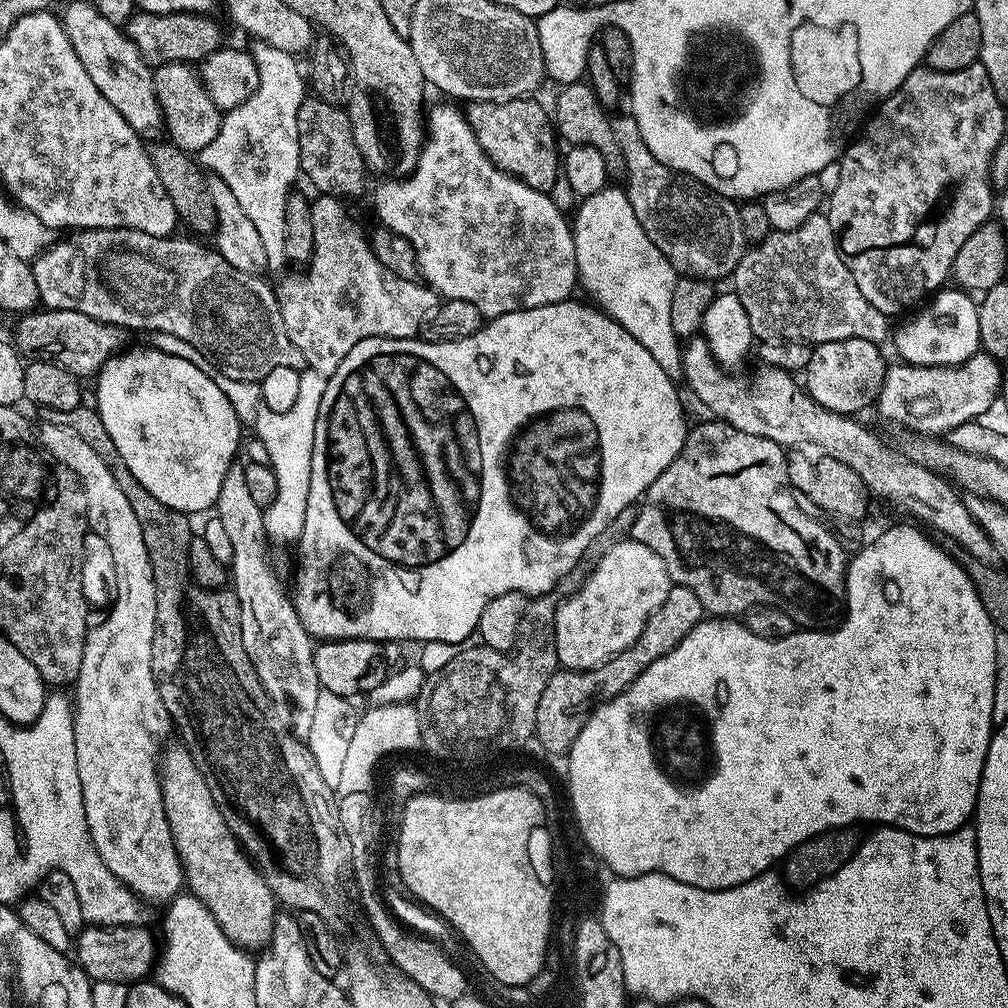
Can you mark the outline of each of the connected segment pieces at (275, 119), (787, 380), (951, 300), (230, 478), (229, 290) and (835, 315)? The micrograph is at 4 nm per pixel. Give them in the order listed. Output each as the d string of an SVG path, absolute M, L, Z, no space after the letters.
M255 41L250 51L259 72L259 86L256 91L240 107L223 115L218 138L210 142L198 154L201 167L207 170L215 179L226 182L234 198L238 198L238 206L246 213L246 218L254 222L258 234L262 238L262 246L266 246L268 268L285 267L286 254L286 202L293 191L292 183L300 171L300 114L301 108L308 99L308 82L298 68L299 61L289 52L280 51L264 41Z
M703 338L689 339L683 345L682 357L683 383L692 387L693 394L712 411L709 413L715 419L725 420L738 430L746 430L746 434L770 438L770 442L778 442L785 450L811 446L823 455L842 462L842 466L850 466L850 470L862 478L873 497L885 496L917 516L914 517L917 521L925 520L930 527L937 528L942 535L961 544L973 556L973 561L992 562L997 559L992 539L972 516L968 500L959 496L961 493L949 479L931 468L918 466L918 462L911 460L901 449L899 452L891 448L878 433L859 424L856 421L859 419L843 412L826 410L826 406L814 402L814 398L810 398L808 391L801 387L791 371L760 366L748 384L746 377L732 376L736 374L717 364L708 350L707 340Z
M951 287L937 291L919 309L921 312L897 334L896 348L903 363L922 367L954 367L981 351L977 301L972 301L973 297L967 291Z
M237 462L230 466L230 470L226 470L226 478L222 478L222 490L218 490L218 498L214 505L215 519L222 522L222 526L226 529L226 535L230 537L230 543L234 549L234 558L230 565L230 588L235 592L238 602L240 603L240 629L242 630L242 646L246 650L246 654L250 658L250 662L254 666L254 670L258 674L258 678L262 682L262 686L266 690L266 694L273 702L279 702L281 705L288 704L288 708L292 711L292 720L290 716L290 728L297 737L306 738L311 732L311 723L313 721L314 706L317 705L318 694L321 690L318 682L318 670L314 670L314 654L312 649L314 647L313 637L308 635L307 630L302 626L302 622L296 613L296 607L292 605L292 597L280 585L280 580L276 577L276 572L272 569L272 560L268 557L268 544L270 545L270 537L264 530L264 509L258 506L258 502L254 502L254 497L250 495L250 489L246 482L246 474L244 473L244 464Z
M85 228L83 230L73 231L65 240L57 239L46 251L41 252L35 260L31 261L34 282L38 286L40 295L39 303L44 308L57 308L58 310L78 310L90 318L94 318L103 324L113 324L117 330L129 330L128 328L145 328L148 334L156 331L166 331L167 334L174 334L178 338L183 338L185 342L190 342L197 350L203 352L204 356L212 361L213 365L221 372L222 375L229 376L234 380L261 381L264 376L270 373L270 370L277 369L278 366L294 367L303 369L305 367L304 355L290 342L286 334L286 326L282 322L280 313L280 301L277 293L263 279L263 275L255 272L243 272L235 266L230 266L226 258L222 258L215 247L208 248L199 239L183 240L180 234L171 236L155 236L146 234L142 230L133 228Z
M827 215L806 218L794 230L769 232L766 239L745 251L735 280L736 297L746 306L748 316L759 327L761 324L773 332L773 337L815 346L846 338L884 342L888 336L889 317L870 306L866 294L858 290Z

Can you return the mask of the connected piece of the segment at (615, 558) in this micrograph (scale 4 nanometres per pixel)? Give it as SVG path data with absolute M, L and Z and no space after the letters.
M631 538L609 545L583 584L556 611L556 663L561 669L589 672L622 654L642 634L650 614L668 600L674 586L666 562L650 546Z

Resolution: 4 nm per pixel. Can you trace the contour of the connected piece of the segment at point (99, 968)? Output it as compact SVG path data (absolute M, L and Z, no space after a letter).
M85 926L80 929L74 940L75 963L93 981L131 985L140 982L144 976L153 971L158 960L158 945L144 926L118 926L117 928L102 928L99 926Z

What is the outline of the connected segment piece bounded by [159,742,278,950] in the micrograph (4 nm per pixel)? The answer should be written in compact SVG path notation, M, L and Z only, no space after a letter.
M169 743L163 749L162 759L159 761L162 792L164 794L164 809L168 825L174 838L174 846L180 855L180 862L184 866L186 888L208 907L208 913L218 922L218 926L225 936L243 950L263 950L268 947L274 922L278 915L278 901L264 875L252 862L247 852L241 847L236 836L227 824L227 818L220 808L220 803L210 794L210 786L206 786L206 778L202 770L194 762L190 750L183 743Z

